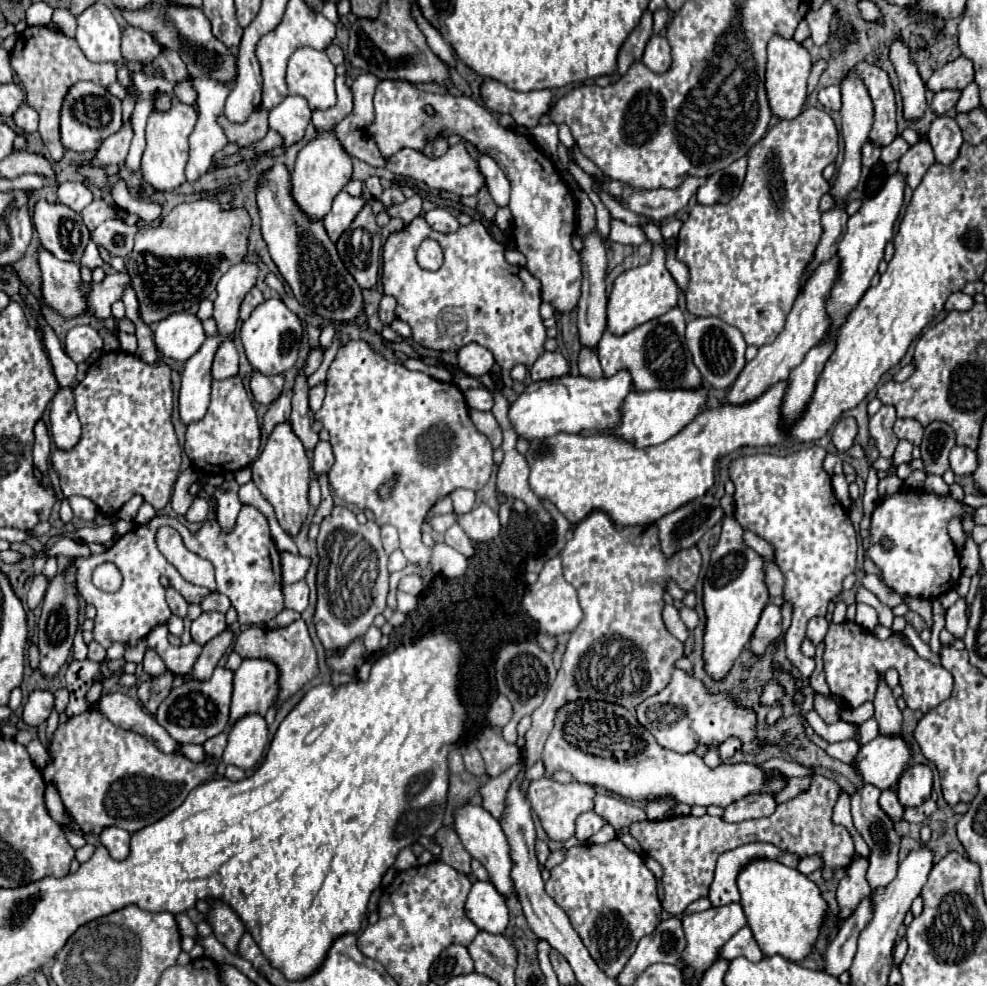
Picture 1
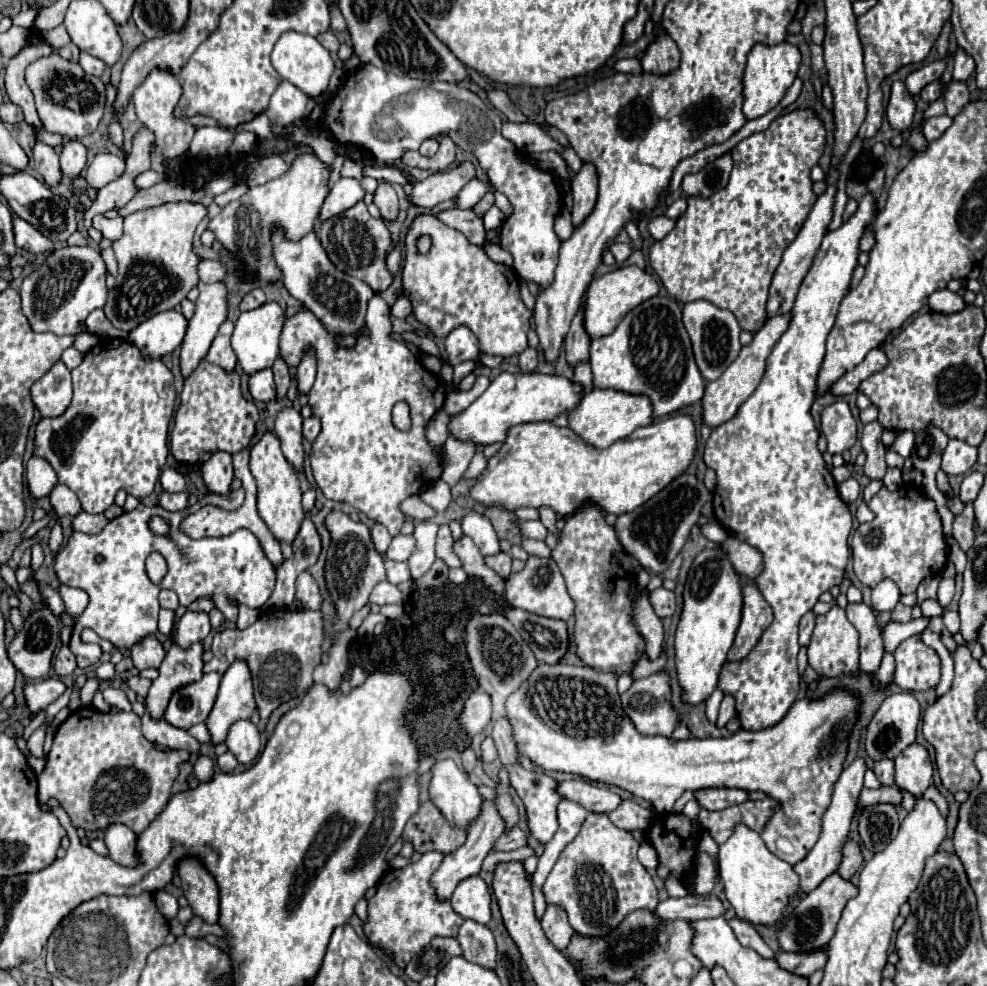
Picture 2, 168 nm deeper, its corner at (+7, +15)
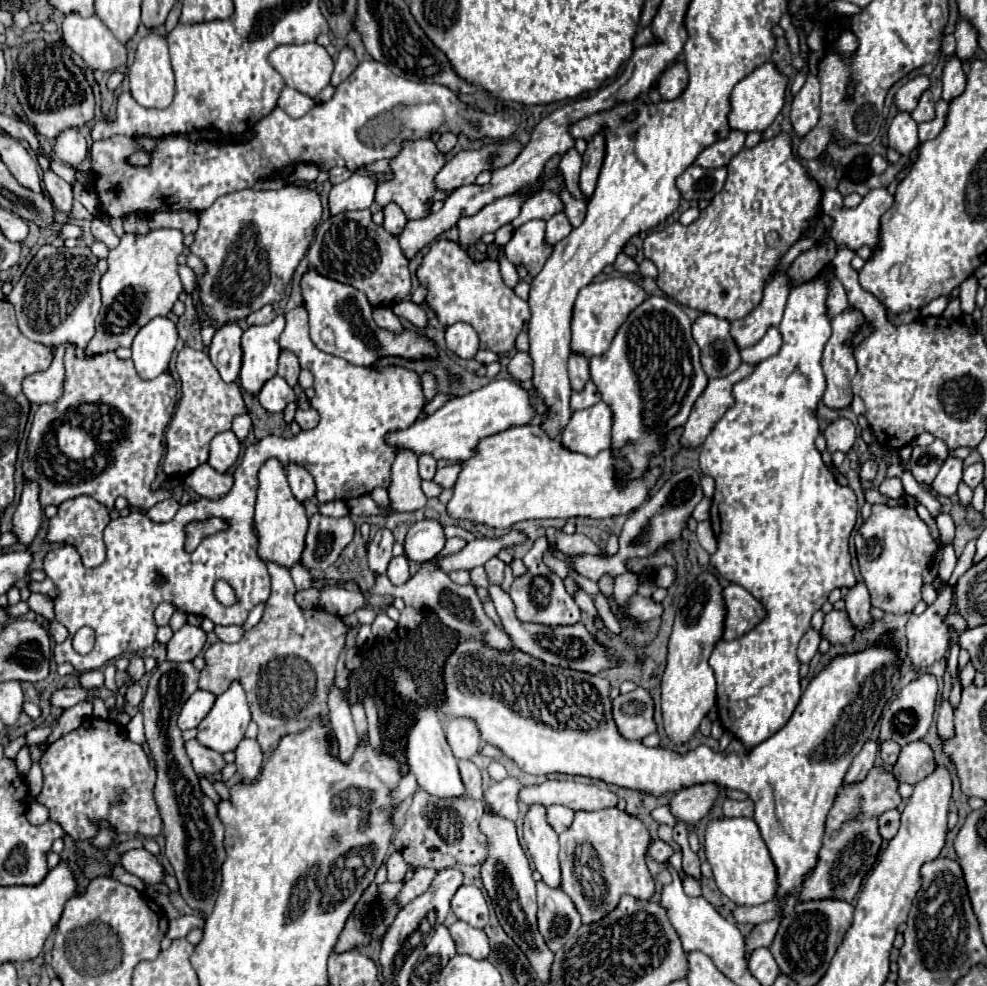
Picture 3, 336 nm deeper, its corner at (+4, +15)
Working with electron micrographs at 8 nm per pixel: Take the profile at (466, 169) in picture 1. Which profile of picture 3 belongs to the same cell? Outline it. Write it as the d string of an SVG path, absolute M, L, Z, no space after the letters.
M444 132L442 138L436 142L436 146L438 146L438 150L440 150L442 154L448 154L448 152L456 146L456 136L454 136L452 132Z

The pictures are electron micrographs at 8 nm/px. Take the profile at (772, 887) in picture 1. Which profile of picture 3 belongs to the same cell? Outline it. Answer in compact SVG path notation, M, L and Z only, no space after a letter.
M752 818L714 820L706 828L706 860L712 866L714 880L722 894L738 906L760 906L774 898L778 890L776 866Z

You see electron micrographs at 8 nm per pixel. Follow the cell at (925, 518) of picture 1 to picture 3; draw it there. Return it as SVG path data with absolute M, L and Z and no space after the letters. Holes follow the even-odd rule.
M874 504L872 516L858 528L854 542L860 574L872 596L872 606L894 614L912 612L914 606L922 600L922 572L928 568L930 560L934 560L938 550L928 524L914 508ZM886 596L892 596L894 600L884 600Z

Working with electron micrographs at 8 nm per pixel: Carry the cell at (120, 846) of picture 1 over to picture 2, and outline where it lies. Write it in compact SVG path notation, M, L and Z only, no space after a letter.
M111 824L105 830L105 844L109 848L109 856L113 862L121 866L137 866L139 856L137 856L137 834L123 824Z

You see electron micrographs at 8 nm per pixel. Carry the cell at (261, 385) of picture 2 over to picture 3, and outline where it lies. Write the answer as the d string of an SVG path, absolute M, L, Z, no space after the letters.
M272 376L258 392L258 400L268 412L282 412L290 400L296 400L296 396L284 378Z

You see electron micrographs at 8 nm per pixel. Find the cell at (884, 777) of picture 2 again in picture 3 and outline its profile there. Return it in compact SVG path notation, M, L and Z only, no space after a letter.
M892 742L880 744L880 758L882 758L882 762L884 762L886 768L892 768L896 764L898 752L900 752L900 746L898 744L892 744Z

